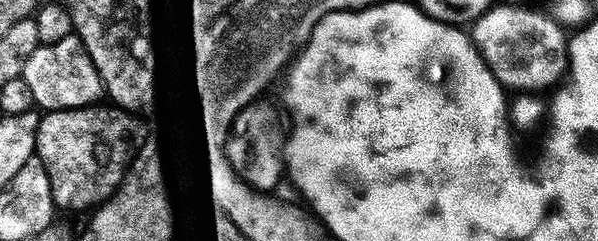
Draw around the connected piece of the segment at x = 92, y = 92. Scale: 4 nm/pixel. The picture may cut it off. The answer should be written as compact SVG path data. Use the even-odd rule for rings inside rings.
M74 34L55 39L55 44L39 43L22 63L22 81L28 88L50 100L51 107L81 108L101 101L104 87L96 66L91 62L85 47Z

